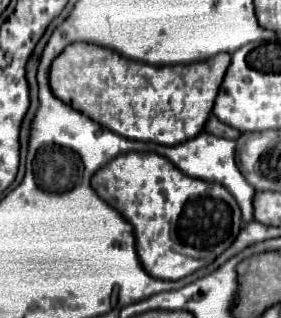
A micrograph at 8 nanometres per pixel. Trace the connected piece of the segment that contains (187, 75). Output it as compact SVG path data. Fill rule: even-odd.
M73 43L51 63L49 83L55 97L117 135L177 145L203 131L229 63L231 55L219 53L199 63L155 67L127 59L107 47Z

